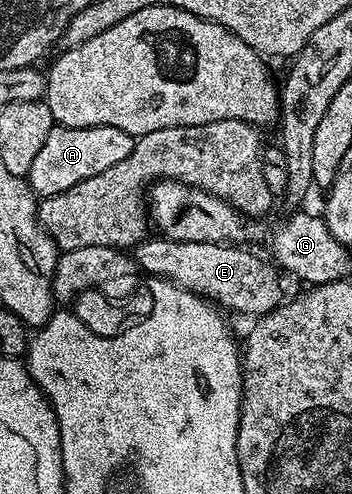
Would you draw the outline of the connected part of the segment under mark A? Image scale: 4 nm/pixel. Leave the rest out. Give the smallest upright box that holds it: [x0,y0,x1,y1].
[26,125,136,198]

